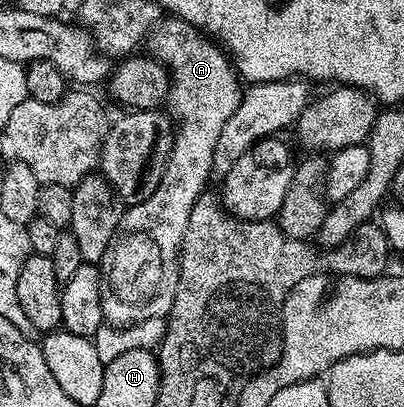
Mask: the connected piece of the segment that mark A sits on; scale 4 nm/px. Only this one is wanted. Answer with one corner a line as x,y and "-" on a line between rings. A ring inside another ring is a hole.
174,17
160,18
159,24
151,30
145,47
148,47
146,50
150,58
156,59
171,76
165,107
177,126
165,173
157,189
148,199
131,203
128,211
126,208
120,214
113,241
109,241
109,249
105,249
103,262
98,264
103,318
112,327
128,327
137,321
145,321
158,315
166,317
173,309
173,297
177,297
179,280
179,246
183,240
185,225
189,225
189,213
193,205
199,200
199,196
204,194
206,187
203,186
206,185
207,178
212,178
217,137
221,137
225,121
229,121
229,117
233,117
233,113
241,105
244,93
239,73
235,70
228,52
218,42
212,41
202,31
189,25
189,21

